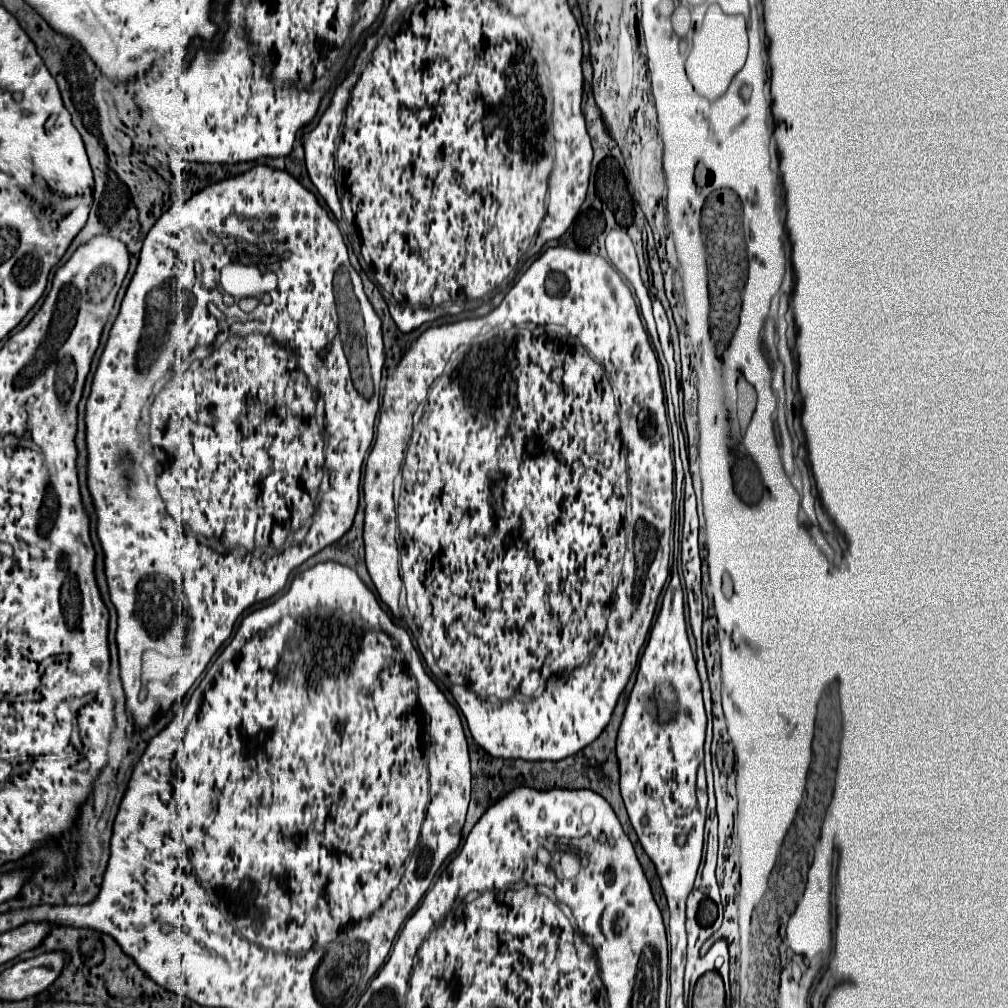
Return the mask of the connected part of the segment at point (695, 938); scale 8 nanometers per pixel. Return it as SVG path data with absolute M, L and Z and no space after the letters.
M690 896L690 906L688 906L688 922L686 922L686 928L688 928L688 964L685 966L684 974L684 1000L685 1004L688 1001L691 978L695 969L696 960L698 960L698 950L700 946L704 944L706 938L710 938L716 930L716 924L712 926L702 926L698 922L698 906L700 906L700 898L696 896Z

